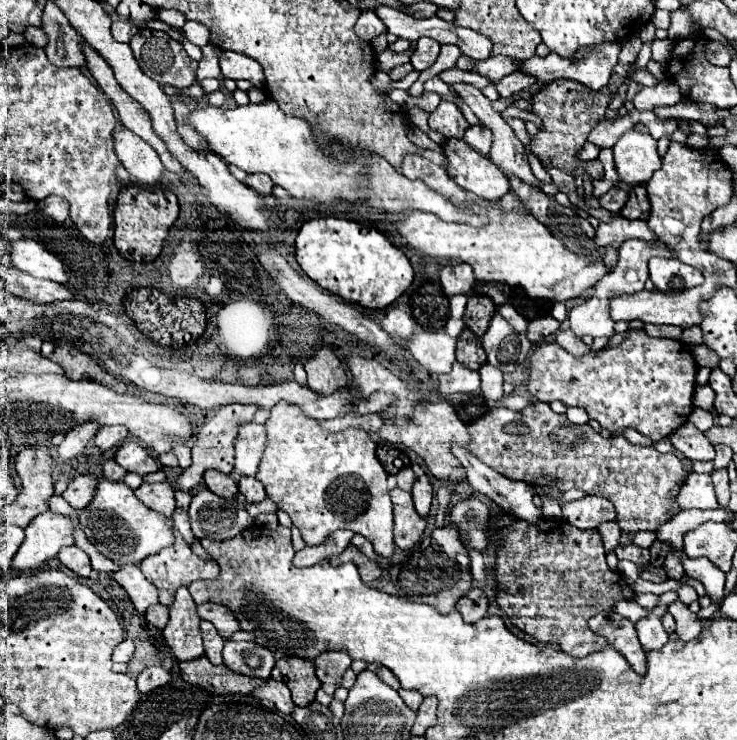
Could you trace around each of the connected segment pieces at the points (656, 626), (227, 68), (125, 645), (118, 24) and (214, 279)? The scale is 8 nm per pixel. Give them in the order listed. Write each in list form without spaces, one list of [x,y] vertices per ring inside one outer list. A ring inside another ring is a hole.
[[[674,591],[662,593],[658,605],[654,609],[650,609],[646,617],[642,617],[640,621],[634,623],[634,627],[638,631],[638,639],[646,651],[662,649],[668,643],[668,633],[662,627],[662,617],[668,613],[668,605],[676,599],[678,599],[678,595]]]
[[[222,51],[220,53],[220,69],[222,75],[228,79],[246,79],[254,83],[254,87],[264,87],[264,75],[262,67],[256,59],[250,59],[248,55],[236,53],[236,51]]]
[[[124,639],[112,653],[112,659],[114,661],[122,661],[122,663],[128,663],[134,655],[134,641],[132,639]]]
[[[114,21],[112,23],[112,37],[120,43],[128,43],[136,35],[138,27],[130,21]]]
[[[212,275],[209,283],[205,288],[205,292],[212,298],[215,298],[219,296],[223,290],[224,282],[220,279],[220,277],[218,277],[218,275]]]

